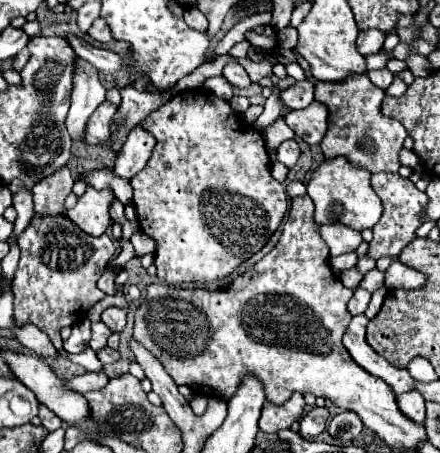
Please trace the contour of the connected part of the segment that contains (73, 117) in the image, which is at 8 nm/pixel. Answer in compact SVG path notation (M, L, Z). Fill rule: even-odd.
M77 60L77 70L73 78L73 94L71 94L71 108L65 118L67 130L73 140L87 144L85 136L85 124L97 104L105 100L105 88L99 82L97 68L93 68L85 60Z

